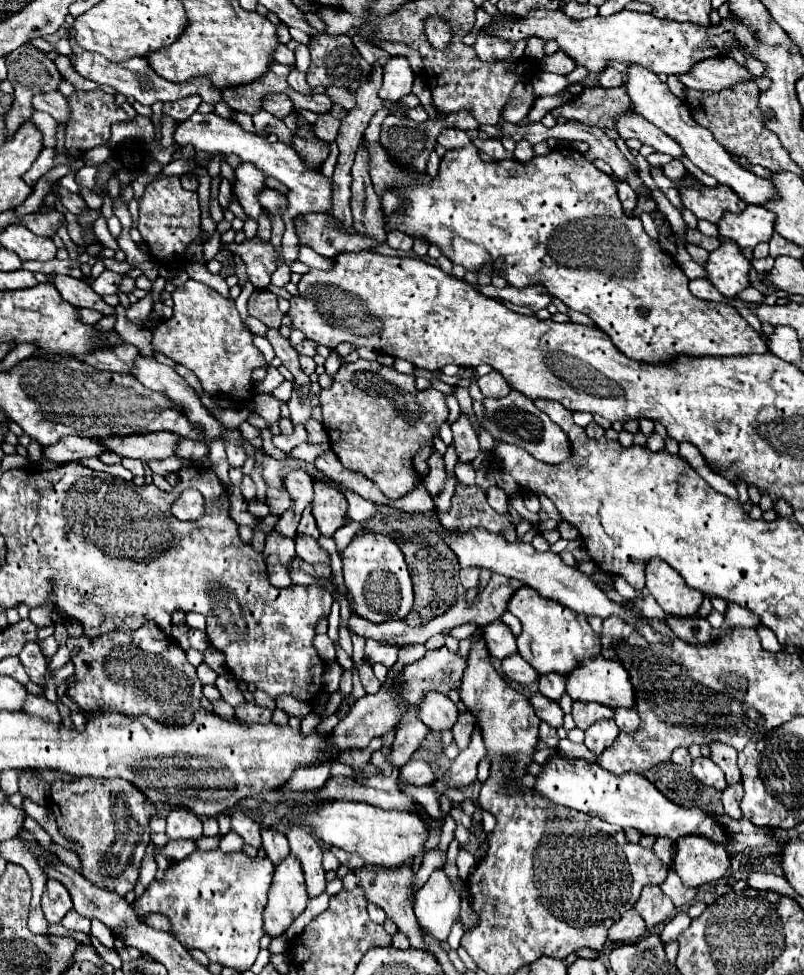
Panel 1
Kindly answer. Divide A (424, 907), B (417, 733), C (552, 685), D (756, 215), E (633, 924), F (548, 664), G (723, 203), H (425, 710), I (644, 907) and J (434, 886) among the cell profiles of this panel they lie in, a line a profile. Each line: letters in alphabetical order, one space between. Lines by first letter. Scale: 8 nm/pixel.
A J
B
C
D
E
F
G
H
I

